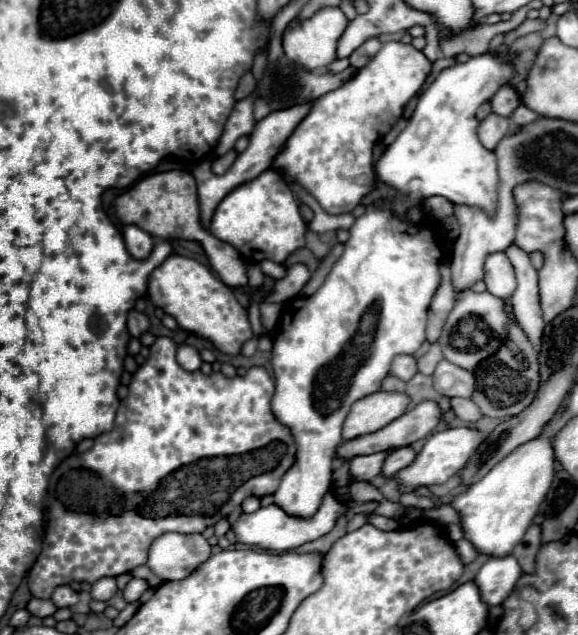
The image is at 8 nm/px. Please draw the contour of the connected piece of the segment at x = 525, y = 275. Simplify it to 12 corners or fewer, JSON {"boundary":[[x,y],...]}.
{"boundary":[[516,244],[504,252],[516,272],[510,304],[538,350],[544,322],[538,312],[538,276]]}

